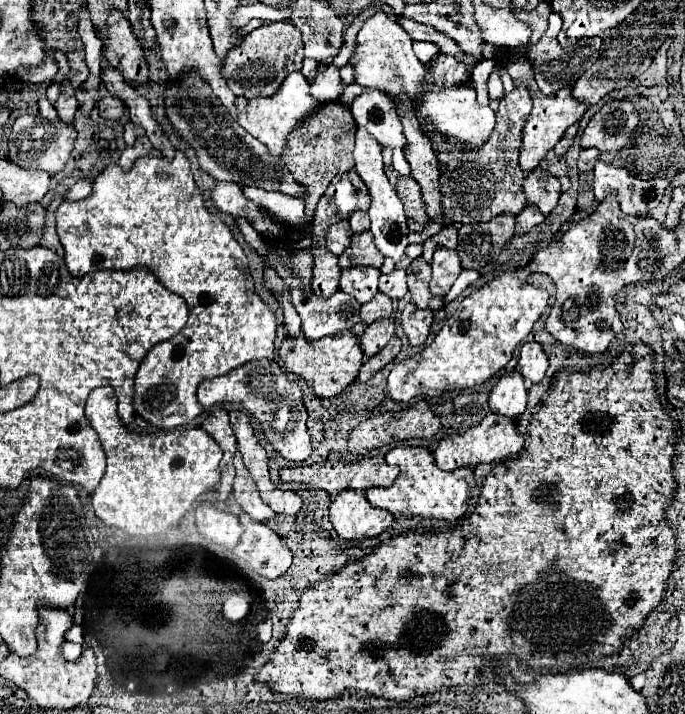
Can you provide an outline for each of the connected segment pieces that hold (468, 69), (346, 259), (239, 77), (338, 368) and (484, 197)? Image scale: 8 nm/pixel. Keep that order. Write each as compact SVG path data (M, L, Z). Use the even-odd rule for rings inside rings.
M439 54L435 68L431 68L425 78L429 78L429 82L435 82L441 88L453 88L467 82L477 64L479 60L471 54L465 54L461 60L449 54Z
M365 230L365 232L353 234L349 250L345 250L339 256L339 266L341 268L351 268L351 266L375 266L375 268L381 268L383 260L385 260L385 256L377 250L377 246L373 242L373 234L369 230Z
M267 22L261 28L249 32L239 46L235 46L223 60L223 74L237 96L257 98L273 96L281 82L295 70L301 70L303 62L301 32L293 22Z
M351 330L339 332L335 336L325 336L319 338L315 342L309 342L303 332L299 332L297 336L285 338L281 348L279 348L279 356L285 362L285 368L297 376L301 376L307 386L319 396L319 398L333 398L337 396L341 390L345 390L355 378L357 372L363 364L363 350L361 344L357 340L357 336Z
M515 88L503 96L497 110L497 122L489 140L473 150L455 148L455 142L441 136L437 130L429 130L429 140L439 162L439 184L441 184L441 214L443 222L429 220L417 234L409 234L409 244L423 244L435 236L443 226L449 224L477 224L489 222L499 214L519 214L527 200L523 192L525 174L519 168L519 146L521 130L531 110L531 98L525 88Z

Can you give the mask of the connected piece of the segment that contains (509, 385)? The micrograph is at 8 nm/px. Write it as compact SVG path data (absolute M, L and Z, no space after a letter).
M511 370L499 378L489 394L489 408L493 414L507 418L519 418L527 406L527 390L523 386L523 376Z

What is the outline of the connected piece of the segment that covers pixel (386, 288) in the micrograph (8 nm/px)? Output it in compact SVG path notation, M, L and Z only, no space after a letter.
M395 268L391 274L381 274L379 276L379 290L393 300L399 300L407 292L407 274L401 268Z

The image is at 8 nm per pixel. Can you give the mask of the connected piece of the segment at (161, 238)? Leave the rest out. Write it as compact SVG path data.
M181 150L175 152L173 162L151 156L139 158L129 172L121 170L119 164L109 164L95 178L89 198L61 202L55 216L57 236L65 248L65 264L73 276L83 276L95 270L129 270L137 264L147 264L171 292L183 296L189 304L189 320L185 328L171 340L155 344L135 374L133 408L153 426L171 430L199 416L203 408L195 392L205 378L223 376L249 360L273 360L275 312L255 292L245 252L233 238L231 230L219 216L205 208L189 160Z

